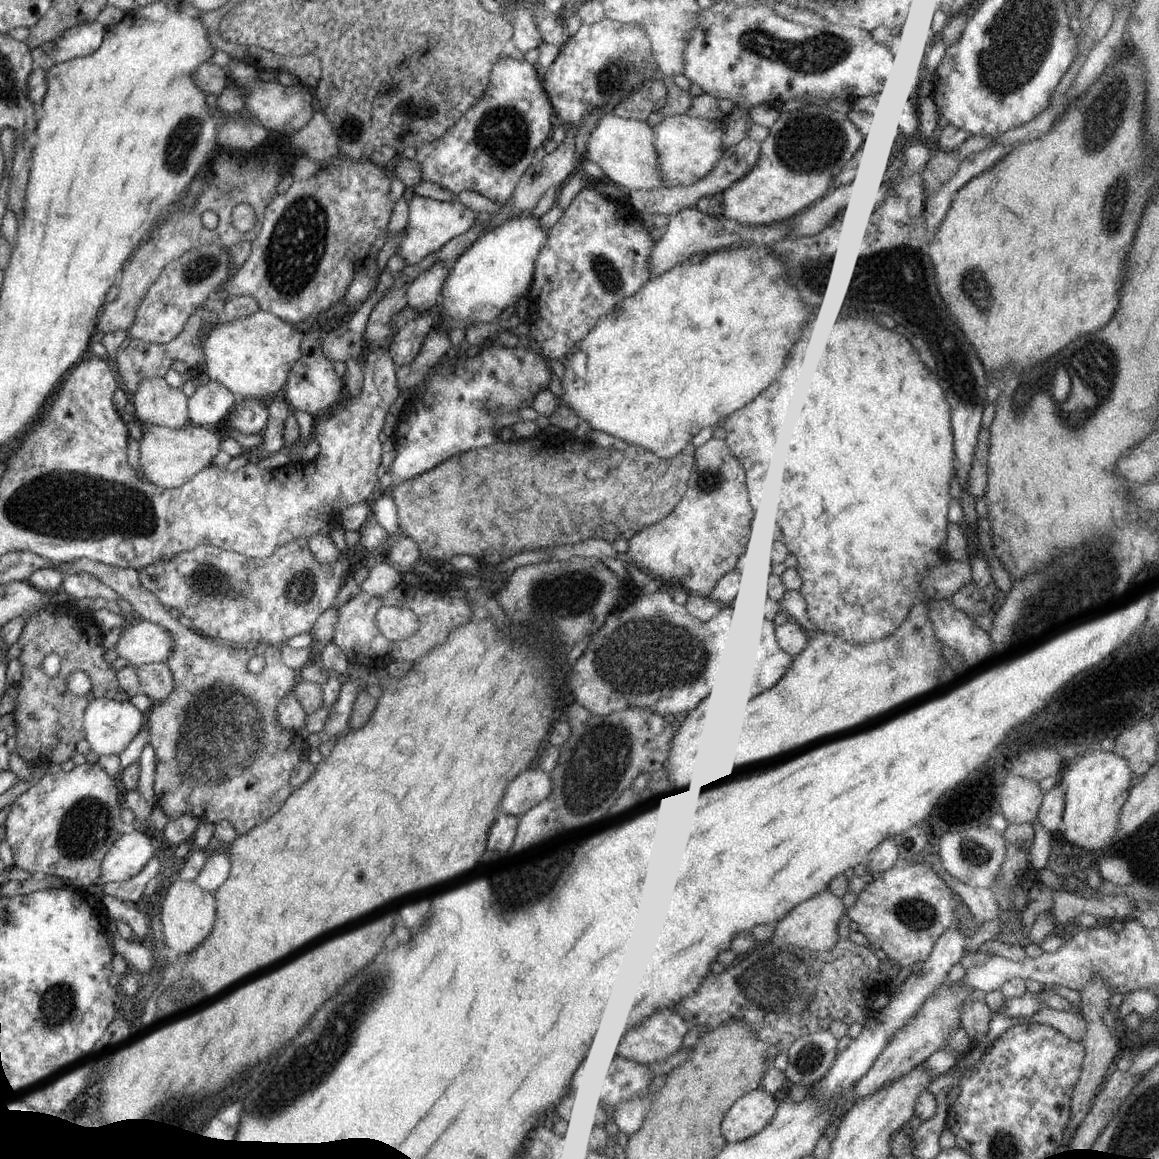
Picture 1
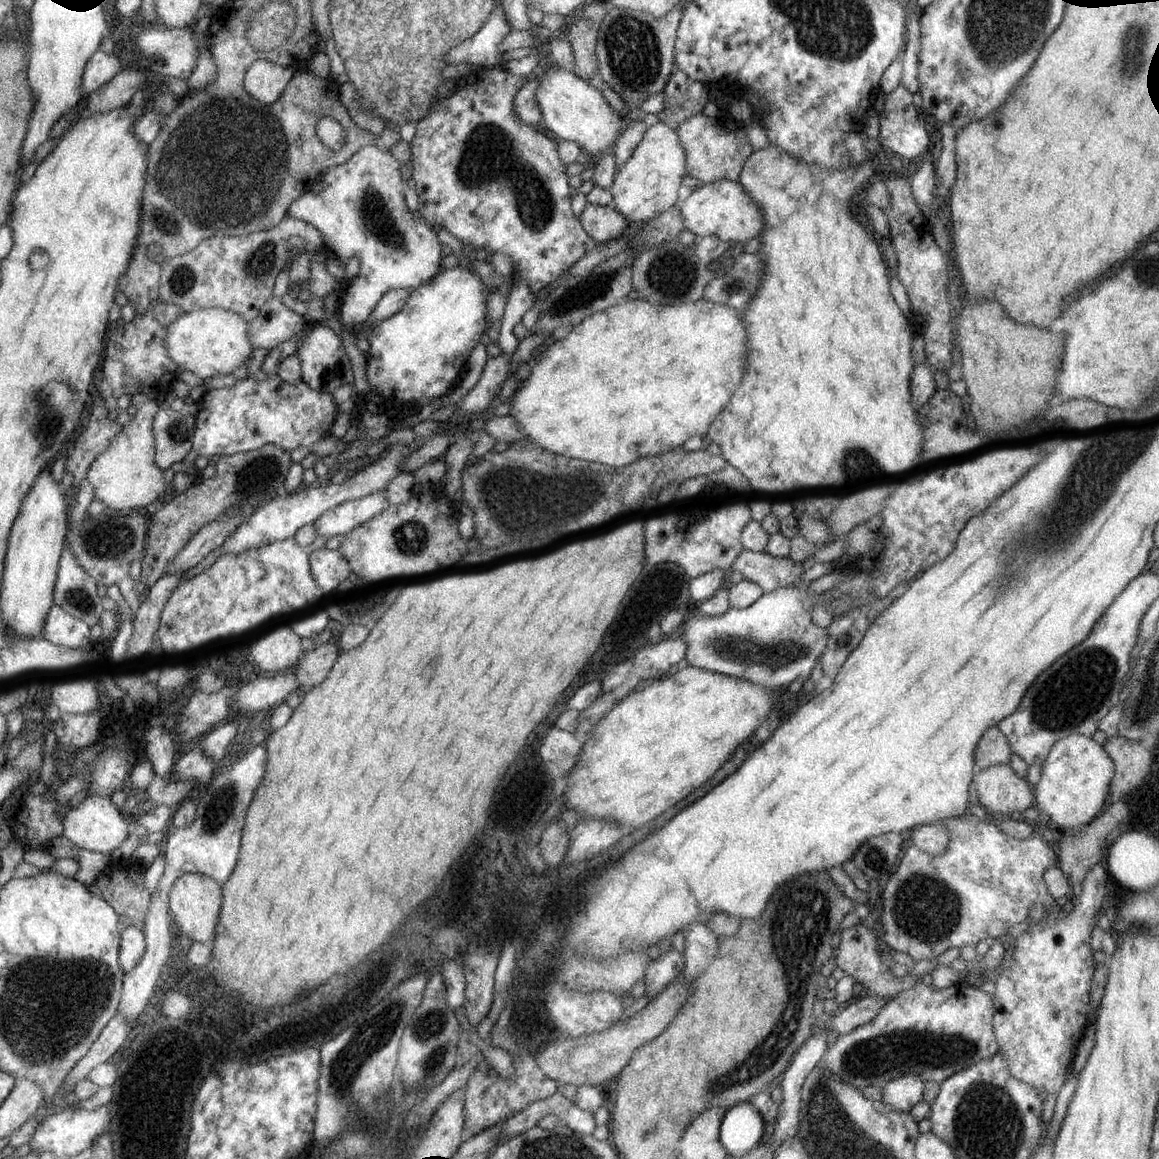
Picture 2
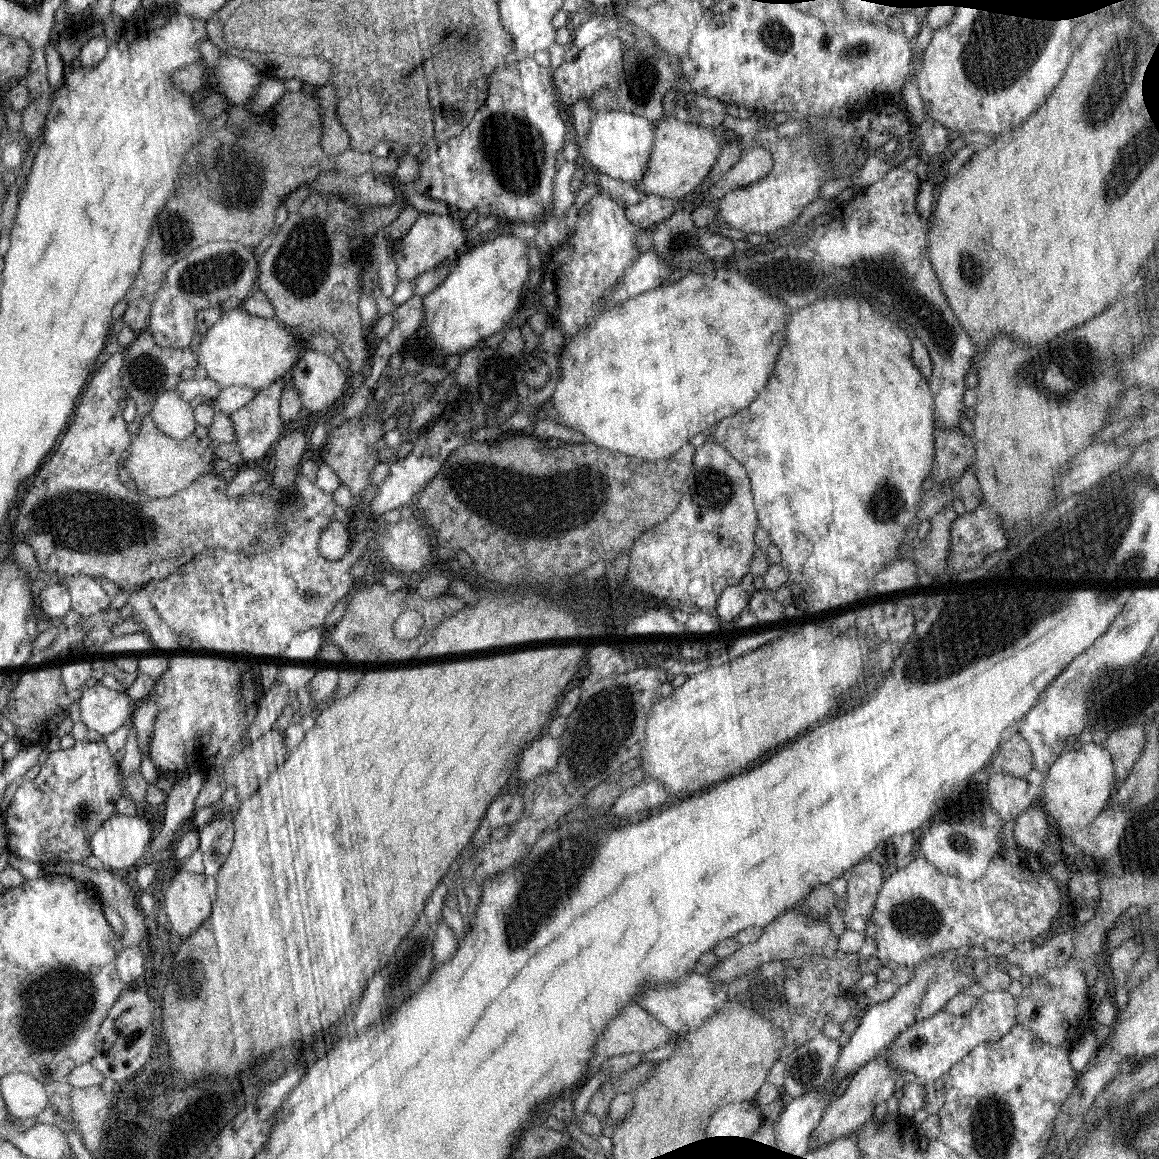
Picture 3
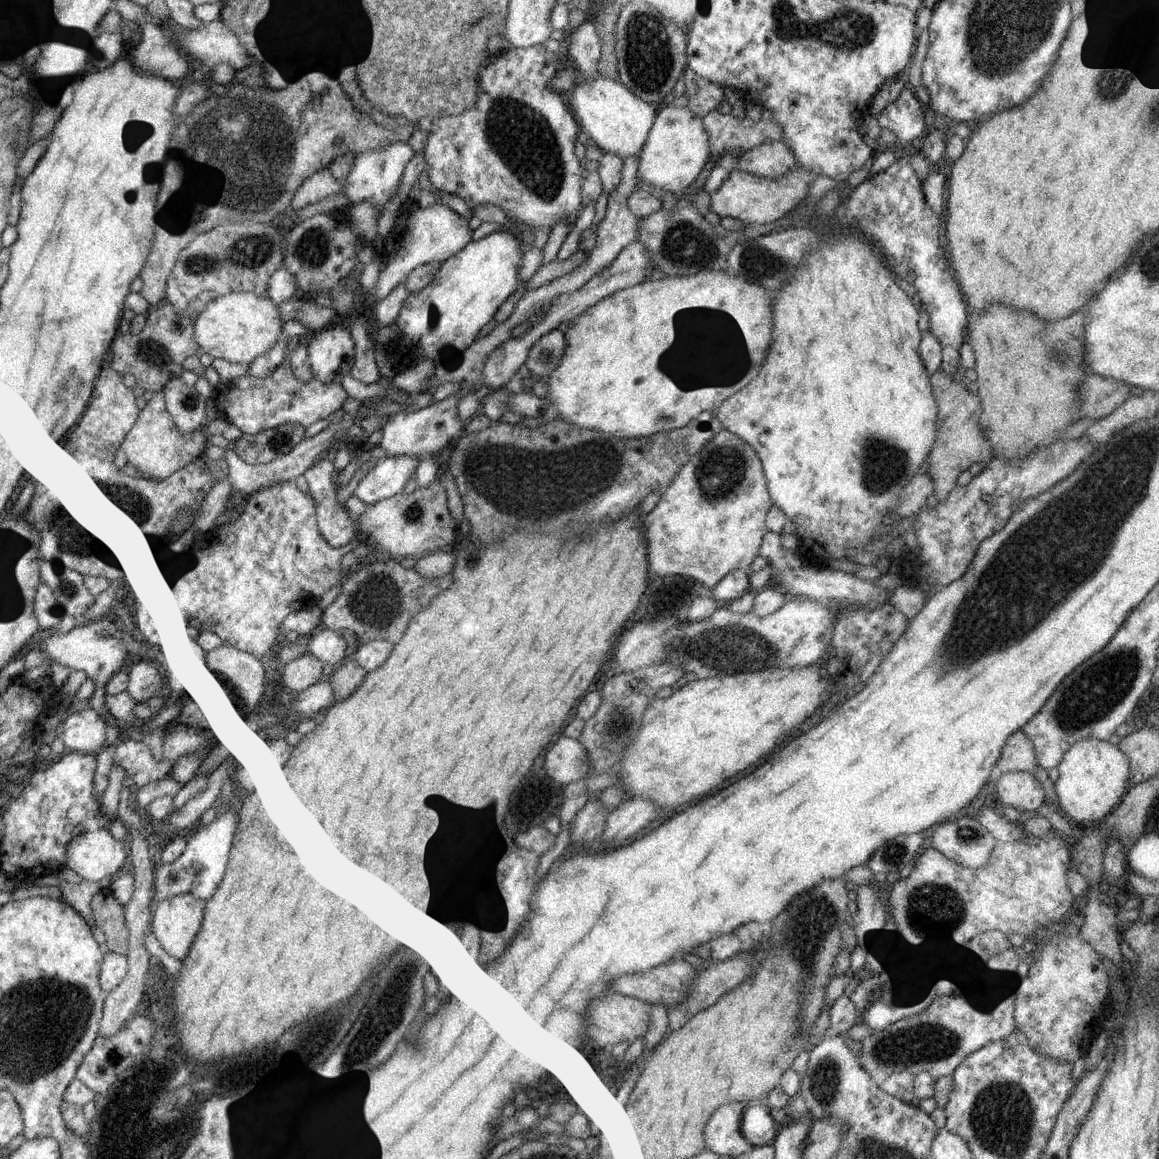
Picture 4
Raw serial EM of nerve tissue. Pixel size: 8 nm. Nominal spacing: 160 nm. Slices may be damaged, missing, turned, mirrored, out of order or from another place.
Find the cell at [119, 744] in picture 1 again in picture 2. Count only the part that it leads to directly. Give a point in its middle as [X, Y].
[70, 694]

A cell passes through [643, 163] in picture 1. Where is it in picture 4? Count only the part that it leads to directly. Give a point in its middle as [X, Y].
[616, 121]

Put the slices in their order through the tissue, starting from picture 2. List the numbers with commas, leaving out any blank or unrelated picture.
2, 4, 3, 1

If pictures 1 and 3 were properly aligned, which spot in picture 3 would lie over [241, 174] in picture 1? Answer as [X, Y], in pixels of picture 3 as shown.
[250, 179]

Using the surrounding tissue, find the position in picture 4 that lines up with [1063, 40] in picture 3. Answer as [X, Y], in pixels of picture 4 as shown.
[1066, 33]

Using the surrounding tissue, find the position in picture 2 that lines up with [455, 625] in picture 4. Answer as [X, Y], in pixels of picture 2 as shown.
[441, 614]

